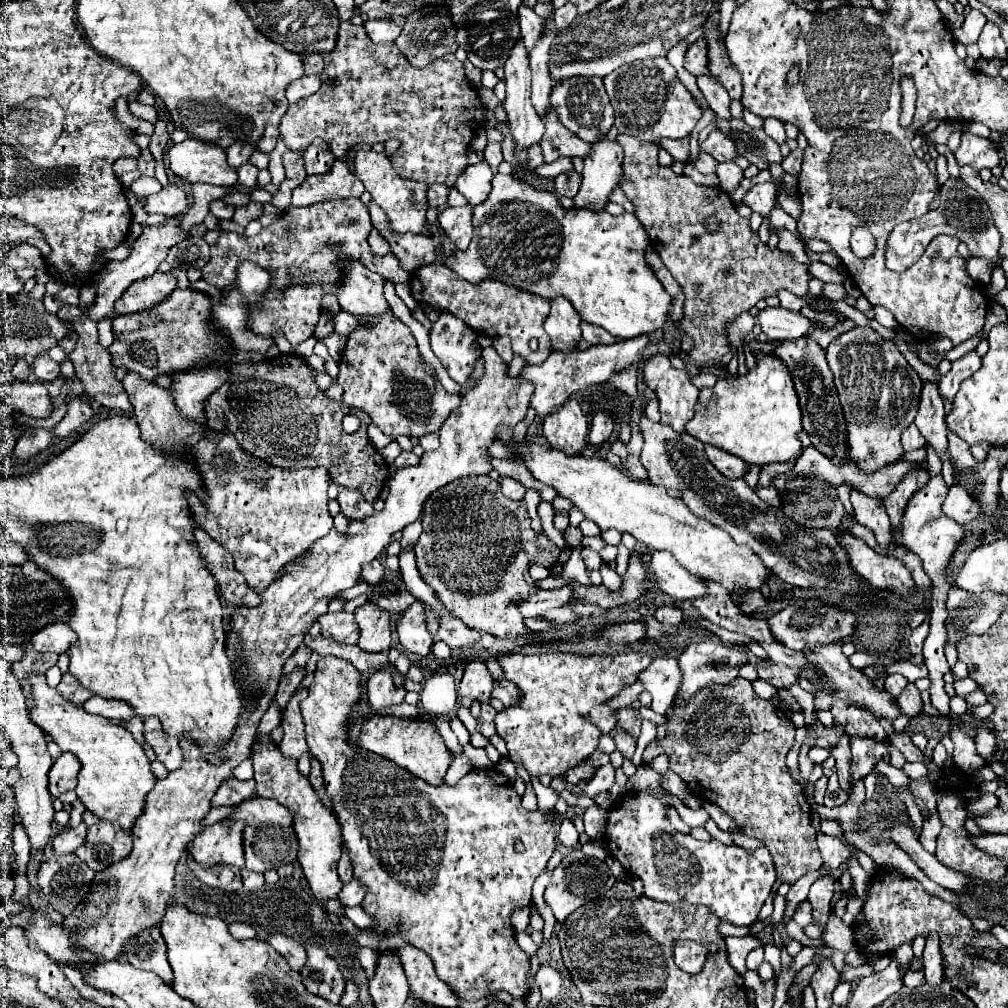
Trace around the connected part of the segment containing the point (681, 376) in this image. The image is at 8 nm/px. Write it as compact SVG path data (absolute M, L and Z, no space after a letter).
M663 354L651 356L643 366L643 380L653 388L661 402L661 422L677 432L685 432L685 424L693 418L699 390L689 384L685 370L677 370Z

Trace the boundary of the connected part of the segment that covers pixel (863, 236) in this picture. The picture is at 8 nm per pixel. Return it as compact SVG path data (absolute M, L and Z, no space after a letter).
M859 228L853 236L851 236L851 248L857 256L871 256L875 250L875 238L871 236L871 232L867 228Z

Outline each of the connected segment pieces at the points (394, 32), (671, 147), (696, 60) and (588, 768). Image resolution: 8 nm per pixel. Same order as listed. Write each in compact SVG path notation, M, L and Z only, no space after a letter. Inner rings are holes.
M389 18L385 20L367 20L365 22L365 30L369 34L369 38L379 44L379 42L387 42L387 40L395 40L401 34L401 28L397 24L393 24Z
M690 136L685 137L685 140L661 140L659 144L675 158L675 160L683 160L685 156L689 156L689 140Z
M699 38L697 42L689 44L687 52L685 52L687 72L691 72L695 76L707 74L709 72L709 56L707 54L709 54L709 50L707 50L707 44L705 44L705 38Z
M583 762L583 764L577 764L577 766L569 768L569 774L567 774L565 778L567 778L569 784L577 784L577 782L583 780L583 778L589 780L593 774L595 774L595 768L593 768L589 762Z

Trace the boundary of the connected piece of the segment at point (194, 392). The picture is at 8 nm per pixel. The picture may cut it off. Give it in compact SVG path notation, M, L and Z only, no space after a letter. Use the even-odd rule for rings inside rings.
M205 366L205 368L195 368L191 372L177 372L173 376L173 398L177 408L187 416L189 420L195 420L197 424L205 424L203 416L203 404L205 400L219 388L227 376L223 368L217 366Z

